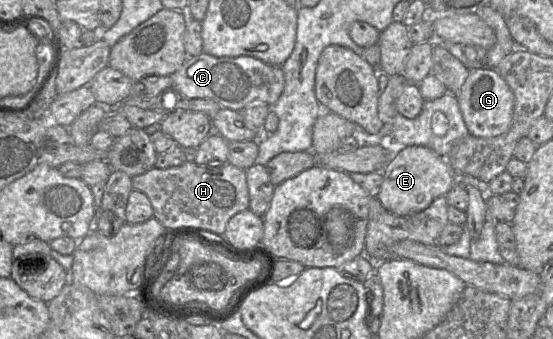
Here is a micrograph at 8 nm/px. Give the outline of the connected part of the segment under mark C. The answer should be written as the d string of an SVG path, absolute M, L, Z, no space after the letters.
M206 53L187 57L179 70L171 76L172 87L188 98L211 99L221 108L242 111L249 105L264 103L273 106L283 92L285 85L284 72L281 66L273 66L252 56L215 57Z

